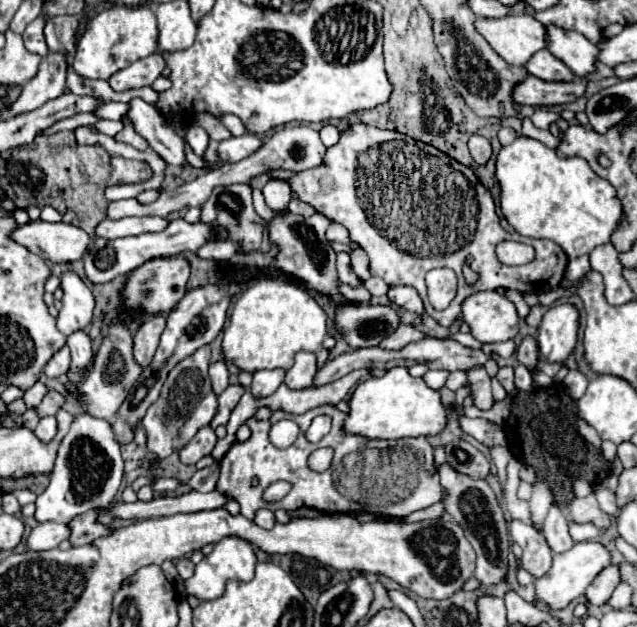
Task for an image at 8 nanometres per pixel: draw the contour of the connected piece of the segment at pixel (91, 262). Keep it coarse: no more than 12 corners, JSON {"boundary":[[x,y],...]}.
{"boundary":[[171,220],[163,232],[95,238],[85,274],[103,284],[149,258],[195,252],[225,228]]}

